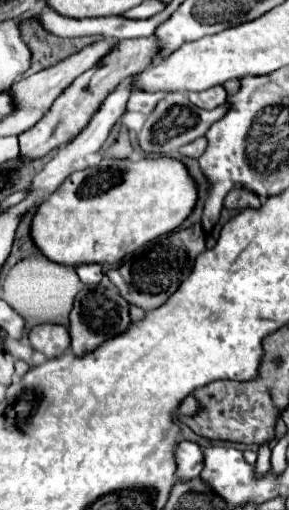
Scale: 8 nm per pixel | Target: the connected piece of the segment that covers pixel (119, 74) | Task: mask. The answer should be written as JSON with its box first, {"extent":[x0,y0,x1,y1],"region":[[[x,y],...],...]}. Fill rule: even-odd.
{"extent":[19,37,157,159],"region":[[[147,37],[147,39],[123,39],[123,41],[119,41],[111,49],[111,53],[107,53],[93,69],[85,71],[79,79],[75,79],[53,101],[51,109],[43,115],[43,119],[39,119],[31,129],[27,129],[25,133],[19,135],[21,155],[27,157],[27,159],[43,157],[43,153],[49,153],[55,147],[63,147],[67,141],[71,141],[83,129],[83,125],[87,125],[87,121],[93,117],[93,113],[99,109],[99,105],[107,97],[107,93],[111,93],[111,89],[115,89],[127,77],[133,77],[133,75],[145,71],[155,53],[157,53],[155,37]]]}

